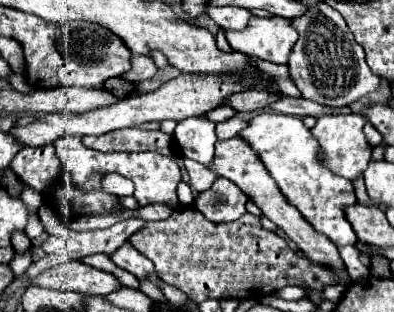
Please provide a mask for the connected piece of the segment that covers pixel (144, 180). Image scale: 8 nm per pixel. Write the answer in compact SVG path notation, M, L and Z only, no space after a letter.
M63 136L55 142L55 148L57 148L57 156L63 162L67 176L75 184L85 184L87 180L91 180L91 176L115 172L115 174L129 178L135 184L133 196L139 206L165 204L173 210L181 208L181 202L175 192L177 182L181 180L181 170L177 162L173 162L169 156L163 156L159 152L95 152L81 142L81 136Z

